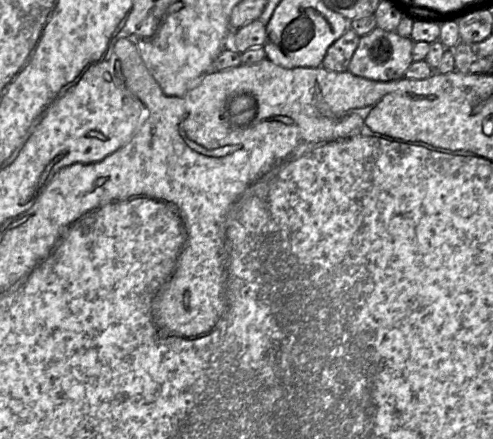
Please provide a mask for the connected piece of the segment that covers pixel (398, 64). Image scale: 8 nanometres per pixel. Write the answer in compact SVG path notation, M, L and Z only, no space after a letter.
M376 27L370 33L361 36L348 71L355 76L374 81L388 82L405 77L405 72L413 62L412 48L413 40L409 37L402 37L396 31L386 31Z

